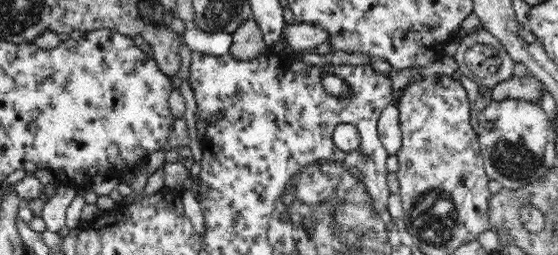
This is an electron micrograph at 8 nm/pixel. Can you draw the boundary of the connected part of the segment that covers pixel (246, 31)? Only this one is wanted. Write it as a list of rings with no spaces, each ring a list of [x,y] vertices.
[[[253,18],[243,22],[242,26],[232,33],[232,38],[229,53],[237,60],[254,60],[268,50],[264,33]]]

